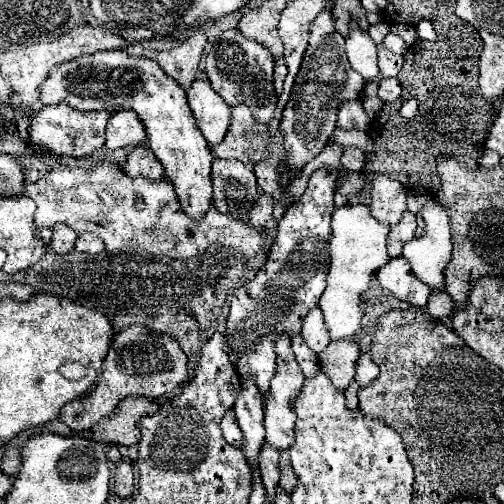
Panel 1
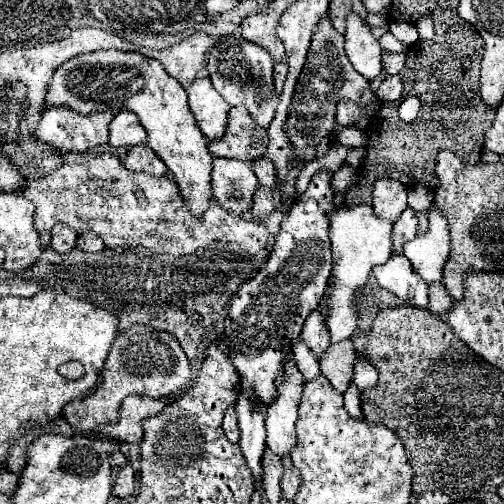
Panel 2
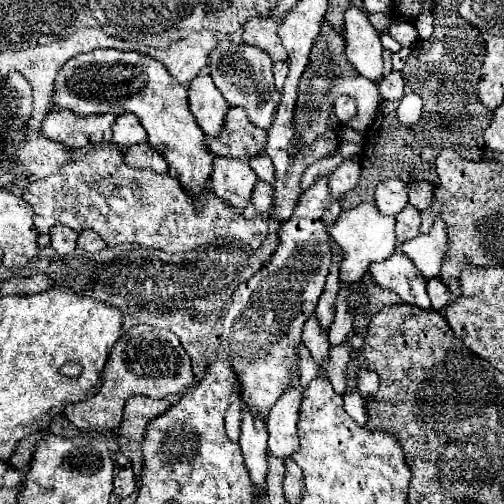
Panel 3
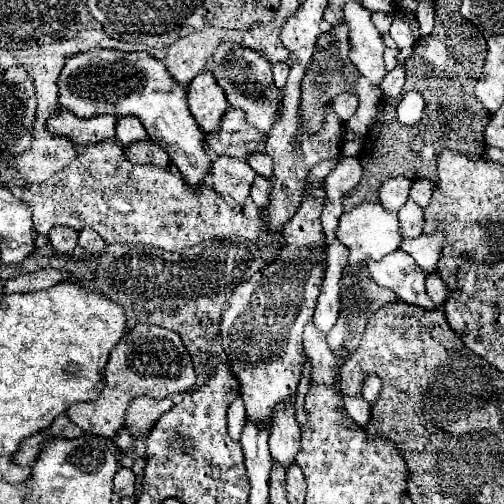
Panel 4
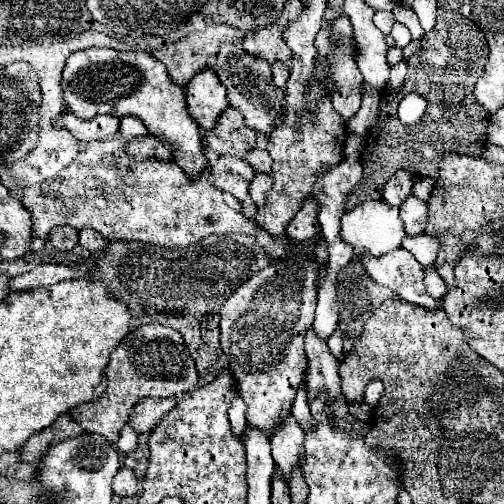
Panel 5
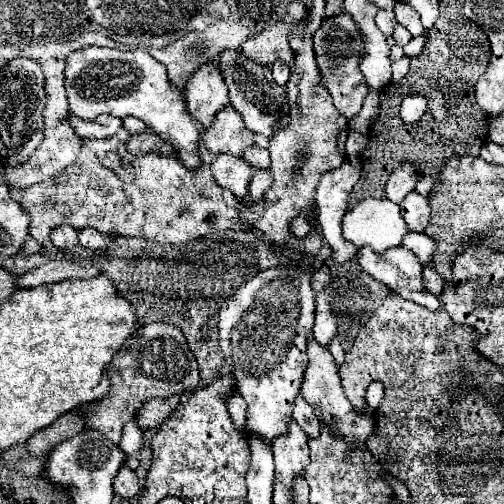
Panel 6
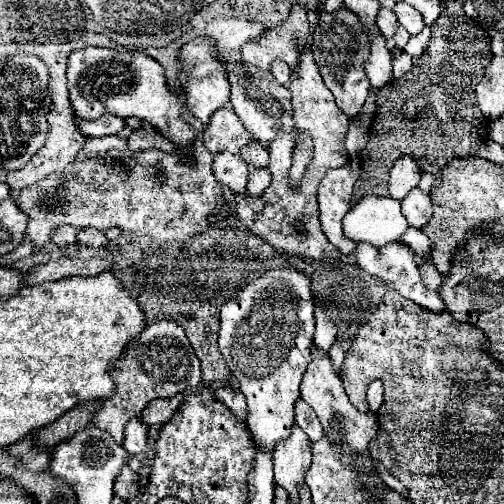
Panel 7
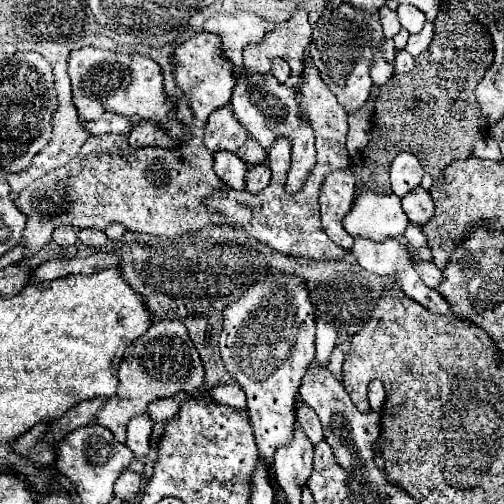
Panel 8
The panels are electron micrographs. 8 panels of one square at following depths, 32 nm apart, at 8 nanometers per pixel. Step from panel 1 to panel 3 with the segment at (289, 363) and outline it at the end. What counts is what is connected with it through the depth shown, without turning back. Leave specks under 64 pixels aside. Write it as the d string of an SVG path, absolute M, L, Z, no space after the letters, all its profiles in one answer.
M294 380L294 386L274 404L272 412L266 418L268 428L268 450L278 460L292 458L298 450L298 406L300 406L300 380Z

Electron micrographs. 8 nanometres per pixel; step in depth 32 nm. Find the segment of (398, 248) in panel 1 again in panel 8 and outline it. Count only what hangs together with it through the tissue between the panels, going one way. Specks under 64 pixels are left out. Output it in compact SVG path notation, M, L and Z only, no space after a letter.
M422 186L414 188L412 192L408 192L404 198L402 198L402 204L404 204L404 212L408 214L408 218L416 224L424 224L430 216L432 216L432 198L430 198L430 192L424 190Z

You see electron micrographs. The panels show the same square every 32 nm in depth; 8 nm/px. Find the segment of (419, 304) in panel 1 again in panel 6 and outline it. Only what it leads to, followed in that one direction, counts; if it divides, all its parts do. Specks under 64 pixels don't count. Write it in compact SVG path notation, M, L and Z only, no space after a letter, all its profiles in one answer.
M362 246L362 248L356 252L356 258L358 258L362 270L366 270L372 278L376 278L378 282L386 284L386 286L392 288L394 292L398 292L402 298L412 300L412 302L416 302L416 304L420 304L420 306L424 306L424 308L428 308L428 310L432 310L432 312L442 310L440 298L434 296L434 294L430 294L430 292L424 288L424 284L422 284L422 266L420 266L420 262L416 260L416 256L414 256L412 252L408 252L408 248L396 246L396 248L388 248L388 250L384 250L384 252L376 254L372 248Z

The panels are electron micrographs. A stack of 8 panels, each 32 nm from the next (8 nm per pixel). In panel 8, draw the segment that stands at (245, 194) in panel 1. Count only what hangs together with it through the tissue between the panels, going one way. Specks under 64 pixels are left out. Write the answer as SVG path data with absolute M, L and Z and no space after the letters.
M226 150L216 152L214 154L214 170L216 170L218 178L224 180L230 188L234 188L234 190L242 190L244 188L248 166L236 154L226 152Z

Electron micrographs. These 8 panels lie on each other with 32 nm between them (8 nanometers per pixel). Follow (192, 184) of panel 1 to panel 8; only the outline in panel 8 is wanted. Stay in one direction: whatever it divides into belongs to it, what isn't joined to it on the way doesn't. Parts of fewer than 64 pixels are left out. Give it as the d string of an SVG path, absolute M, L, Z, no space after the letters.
M84 46L80 50L70 52L68 58L68 72L70 72L70 80L72 80L72 96L74 96L74 104L76 110L80 114L80 120L90 122L90 120L98 120L104 112L116 112L122 116L134 116L138 114L140 118L160 118L160 126L176 140L180 142L188 130L176 120L176 110L174 104L168 100L168 96L164 94L164 84L162 84L162 74L158 64L142 54L116 54L110 50L98 50L92 46Z

